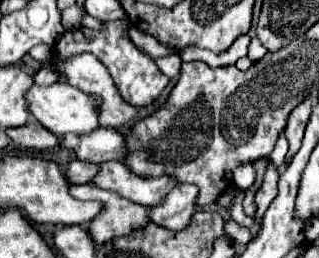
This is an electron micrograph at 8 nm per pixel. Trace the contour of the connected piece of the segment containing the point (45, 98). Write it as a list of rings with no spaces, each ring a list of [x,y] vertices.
[[[52,84],[52,86],[32,86],[26,94],[28,100],[28,110],[30,114],[44,124],[54,134],[68,134],[64,130],[76,130],[74,134],[88,134],[98,128],[98,116],[100,116],[100,96],[88,96],[80,92],[78,88],[70,84]]]

